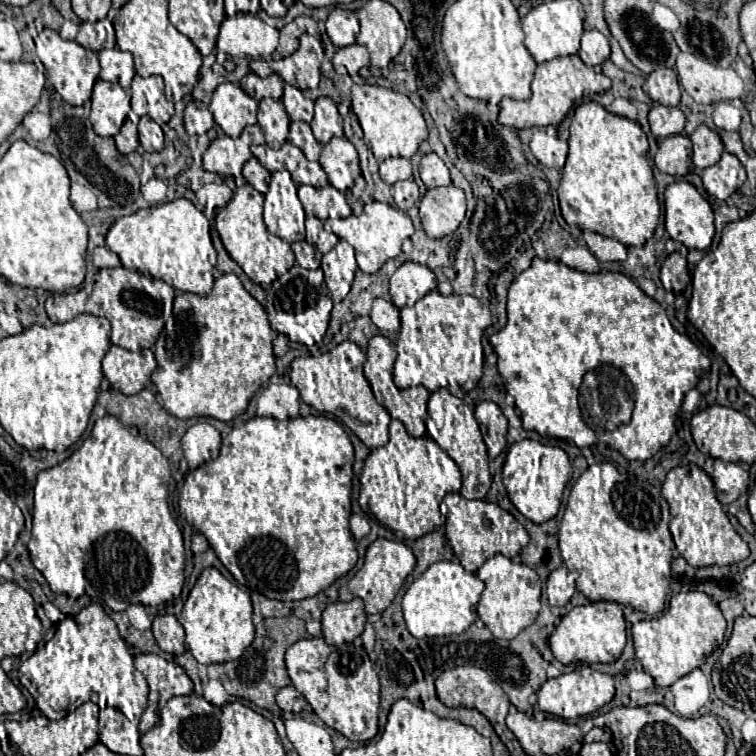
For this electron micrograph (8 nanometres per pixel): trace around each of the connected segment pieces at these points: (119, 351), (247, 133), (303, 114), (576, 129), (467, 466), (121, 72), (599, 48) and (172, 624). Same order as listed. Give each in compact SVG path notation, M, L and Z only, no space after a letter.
M112 345L102 361L104 377L116 391L124 395L140 393L150 383L150 375L154 369L156 359L152 349L134 353L118 345Z
M258 124L247 126L236 139L220 135L204 151L203 168L218 175L232 175L236 179L236 185L242 187L246 183L246 179L242 177L242 165L253 156L250 145L264 143L265 137Z
M284 85L282 103L284 103L284 107L286 107L292 121L306 121L306 123L312 121L312 117L314 117L314 101L308 99L294 85Z
M586 101L576 107L576 115L570 125L568 143L570 143L570 151L558 187L558 199L564 221L570 227L588 229L604 237L612 237L626 247L642 247L654 235L660 217L656 181L648 157L648 139L642 127L636 121L606 111L596 101Z
M440 389L430 395L427 411L429 416L426 419L427 435L458 463L458 467L462 471L460 495L466 499L484 499L490 489L492 477L488 471L486 445L484 445L484 439L482 439L482 433L478 429L472 409L462 399L450 395L446 389Z
M118 47L114 49L102 49L98 53L100 59L100 79L104 81L116 81L124 89L130 89L132 77L136 75L134 63L132 63L132 53L120 51Z
M588 29L582 35L582 47L580 47L578 55L586 65L598 67L598 65L602 65L602 61L606 61L610 57L610 43L600 31Z
M158 615L152 623L152 631L162 651L172 655L182 655L186 651L184 629L174 615Z

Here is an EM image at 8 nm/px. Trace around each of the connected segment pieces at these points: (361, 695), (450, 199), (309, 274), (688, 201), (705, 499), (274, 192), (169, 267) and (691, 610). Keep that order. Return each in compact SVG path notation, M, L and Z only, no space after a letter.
M322 637L296 641L286 651L288 677L298 693L312 705L314 713L350 741L368 741L378 733L380 683L378 673L362 647L354 643L328 645Z
M448 185L428 189L420 199L420 221L428 237L444 237L458 229L466 213L464 191Z
M294 265L284 275L280 275L270 291L268 291L268 305L274 307L274 315L270 309L270 325L278 333L286 335L290 341L304 343L312 353L318 353L324 345L324 333L328 329L330 311L332 311L332 299L328 295L328 287L324 283L324 273L302 269L300 265Z
M674 181L664 193L664 217L666 231L672 239L684 243L688 249L706 249L714 237L714 211L710 203L698 193L698 189L688 181Z
M694 463L686 467L674 467L662 485L662 495L670 505L670 533L674 537L676 549L692 567L708 565L730 565L746 559L750 555L748 545L734 531L728 515L722 511L712 479Z
M288 171L272 173L272 181L268 185L268 193L264 195L264 223L270 233L278 235L280 239L294 243L304 239L304 209L296 195L296 185Z
M182 197L164 205L152 205L118 219L106 233L106 247L120 257L126 269L148 273L178 291L208 295L212 289L216 249L210 239L210 223L190 199Z
M688 591L674 595L668 603L668 609L660 617L638 621L636 625L632 625L632 639L636 659L642 663L644 671L652 675L656 685L670 687L680 677L700 667L702 661L722 645L724 631L726 619L720 613L718 605L706 593Z

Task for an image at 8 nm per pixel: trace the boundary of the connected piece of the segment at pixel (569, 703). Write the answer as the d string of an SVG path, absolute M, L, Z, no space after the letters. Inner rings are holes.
M582 665L570 673L558 675L554 679L544 681L544 685L538 691L538 707L546 713L552 713L562 719L574 719L582 715L590 715L598 711L602 705L610 703L614 697L614 681L610 675L600 673L588 665Z

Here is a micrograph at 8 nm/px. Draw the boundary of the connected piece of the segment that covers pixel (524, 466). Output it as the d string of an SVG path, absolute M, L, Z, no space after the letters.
M524 439L524 441L510 445L506 453L504 471L502 471L504 487L514 507L532 523L542 525L558 513L560 499L570 477L572 477L572 465L570 465L568 455L560 447L542 445L538 441Z

